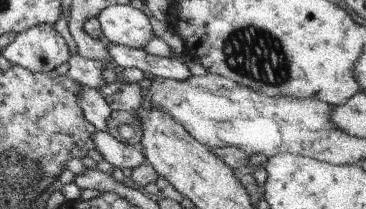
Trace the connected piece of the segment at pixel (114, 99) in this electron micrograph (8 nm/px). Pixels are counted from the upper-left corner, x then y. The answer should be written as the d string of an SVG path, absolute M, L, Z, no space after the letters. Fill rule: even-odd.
M117 65L116 80L112 83L104 83L99 91L104 95L109 108L112 111L131 111L138 110L143 103L140 95L142 88L138 83L127 83L121 79L122 69Z

